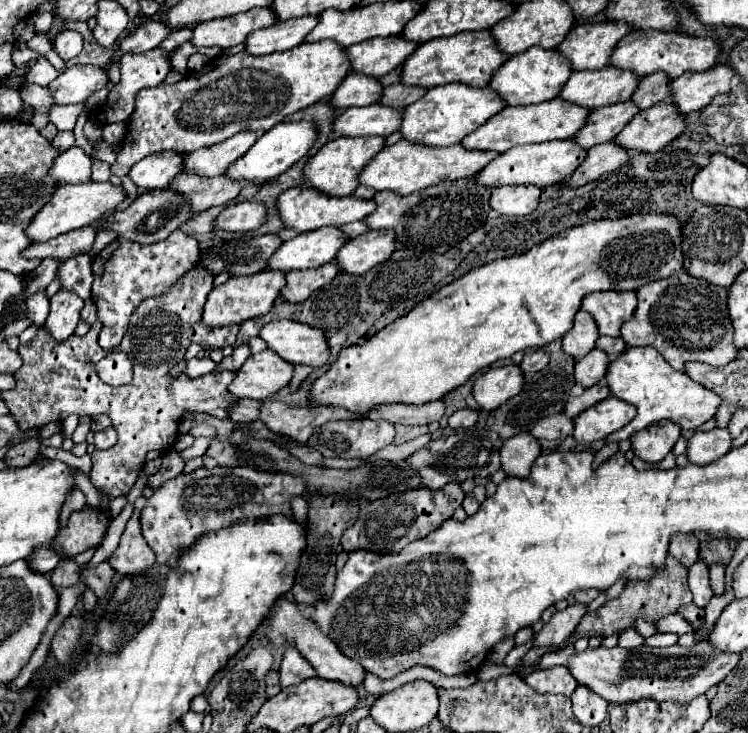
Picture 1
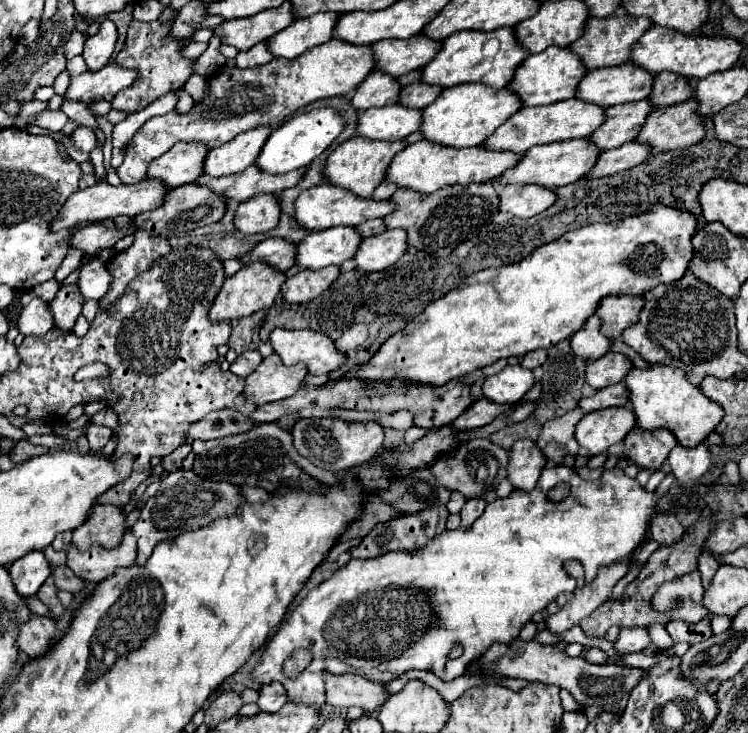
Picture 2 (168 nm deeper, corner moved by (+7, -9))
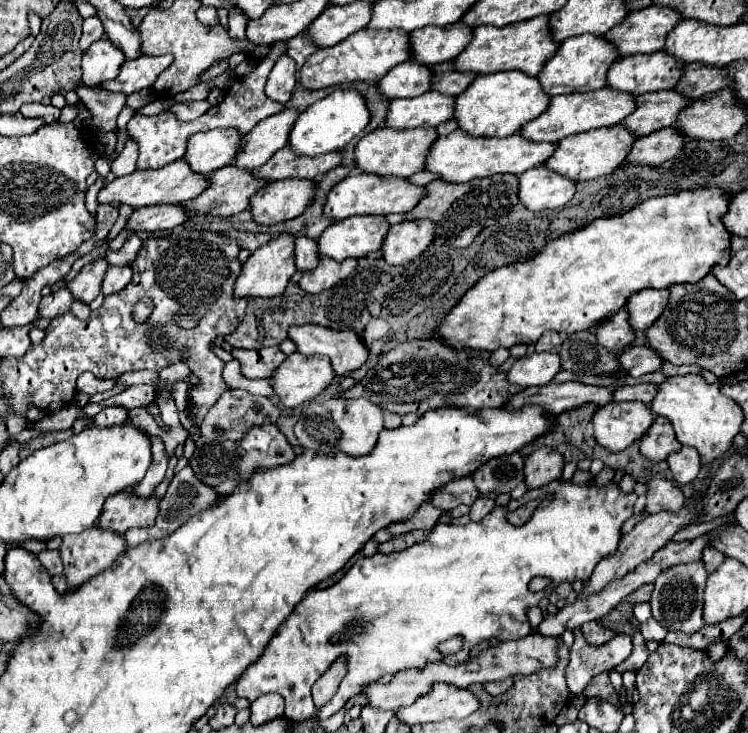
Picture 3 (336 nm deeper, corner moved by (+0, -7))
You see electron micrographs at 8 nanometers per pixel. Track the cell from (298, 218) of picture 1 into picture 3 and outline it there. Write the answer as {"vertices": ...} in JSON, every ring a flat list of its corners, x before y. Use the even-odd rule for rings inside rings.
{"vertices":[[352,173,334,185,324,203,324,215,340,221,352,215,388,215,388,213,408,213,424,197,424,187,416,187,406,179,384,181,384,177,368,177,368,173]]}

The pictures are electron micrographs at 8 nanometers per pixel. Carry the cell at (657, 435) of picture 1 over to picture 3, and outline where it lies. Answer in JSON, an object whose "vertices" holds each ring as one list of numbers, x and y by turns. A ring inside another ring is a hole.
{"vertices":[[656,417,650,429,640,439,640,453,652,463,662,463,672,451,678,451,682,445,678,443,672,423,664,417]]}

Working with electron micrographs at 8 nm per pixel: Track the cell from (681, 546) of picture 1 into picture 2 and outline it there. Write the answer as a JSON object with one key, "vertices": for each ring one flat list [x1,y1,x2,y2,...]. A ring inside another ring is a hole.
{"vertices":[[661,511,651,519,649,531,659,545,671,545,683,535,683,525,673,511]]}

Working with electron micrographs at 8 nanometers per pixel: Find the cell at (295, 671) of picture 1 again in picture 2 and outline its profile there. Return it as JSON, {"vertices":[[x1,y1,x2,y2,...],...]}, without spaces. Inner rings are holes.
{"vertices":[[271,683,271,685,263,685,259,689,259,699,257,699,259,711,263,711,263,713,275,713,285,703,287,703,287,693,285,693,283,685]]}

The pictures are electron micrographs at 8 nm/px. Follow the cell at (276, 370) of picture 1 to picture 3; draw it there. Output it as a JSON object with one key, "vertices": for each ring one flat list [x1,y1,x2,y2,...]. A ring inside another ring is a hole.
{"vertices":[[292,353,282,361,280,369,274,369,270,383,284,407,296,407,322,393,332,379,334,373,328,357,302,357,300,353]]}

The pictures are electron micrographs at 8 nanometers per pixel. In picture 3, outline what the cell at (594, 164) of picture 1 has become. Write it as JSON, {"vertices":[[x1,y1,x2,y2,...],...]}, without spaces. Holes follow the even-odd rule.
{"vertices":[[676,127,660,129,650,133,648,137,638,137,626,155,624,163,638,163,638,165,662,165,664,161,672,159,684,147,684,137,678,133]]}

